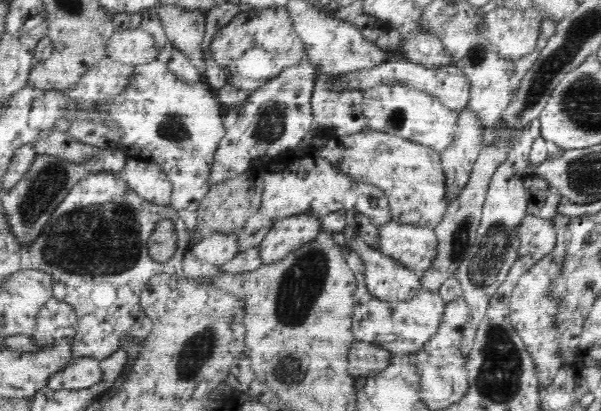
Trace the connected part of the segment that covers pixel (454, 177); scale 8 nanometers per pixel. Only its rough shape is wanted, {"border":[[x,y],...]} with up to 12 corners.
{"border":[[460,111],[454,139],[440,152],[449,201],[466,187],[486,129]]}

